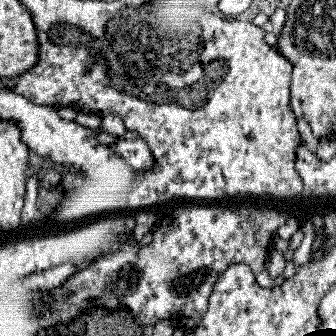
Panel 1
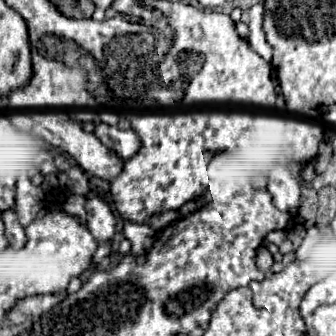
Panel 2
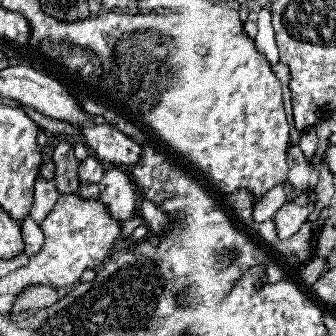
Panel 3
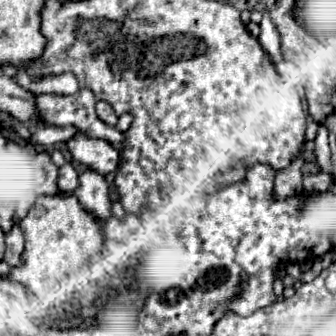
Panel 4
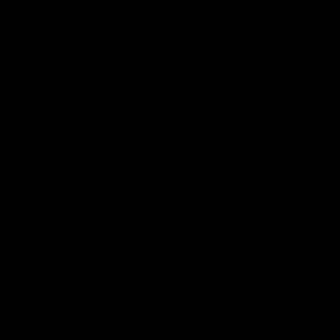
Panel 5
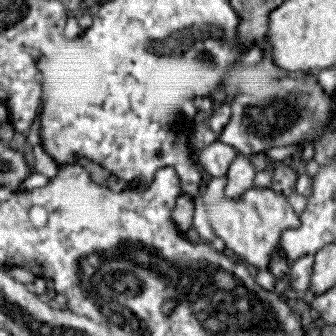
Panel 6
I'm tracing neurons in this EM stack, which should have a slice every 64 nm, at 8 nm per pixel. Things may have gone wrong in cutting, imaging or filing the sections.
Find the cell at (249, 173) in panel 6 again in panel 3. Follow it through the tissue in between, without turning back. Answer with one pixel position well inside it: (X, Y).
(117, 191)

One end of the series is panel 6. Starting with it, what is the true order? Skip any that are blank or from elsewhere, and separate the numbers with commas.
6, 4, 3, 2, 1

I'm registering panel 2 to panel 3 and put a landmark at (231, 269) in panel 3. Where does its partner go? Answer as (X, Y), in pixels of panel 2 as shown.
(215, 297)

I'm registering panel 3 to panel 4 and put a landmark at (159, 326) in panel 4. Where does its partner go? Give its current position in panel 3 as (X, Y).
(173, 329)

